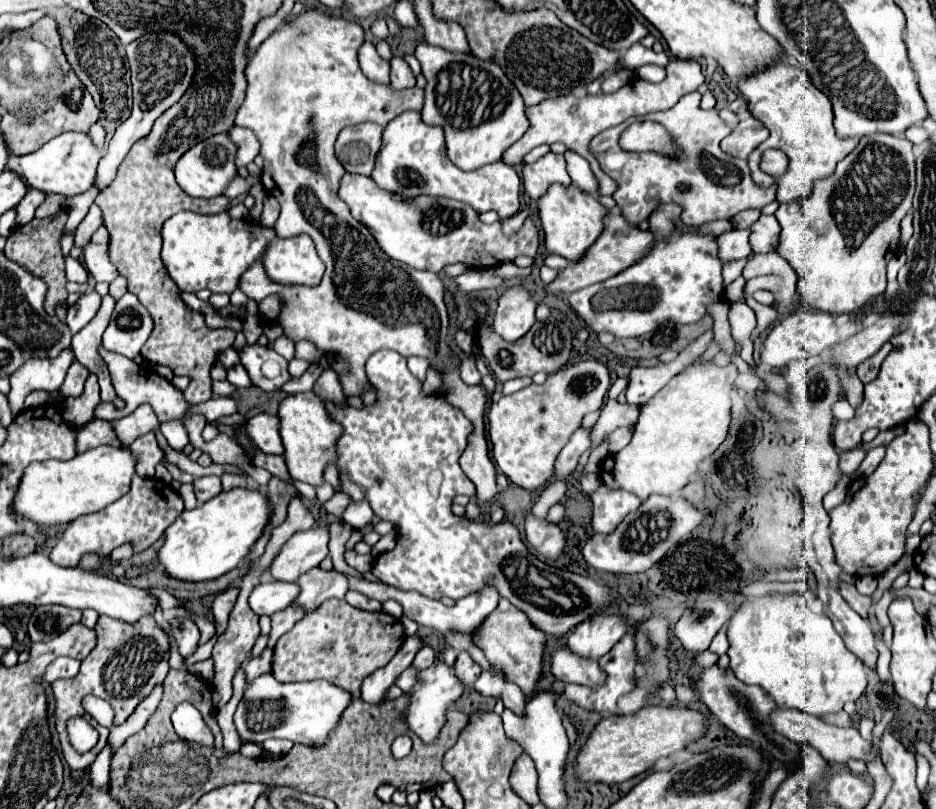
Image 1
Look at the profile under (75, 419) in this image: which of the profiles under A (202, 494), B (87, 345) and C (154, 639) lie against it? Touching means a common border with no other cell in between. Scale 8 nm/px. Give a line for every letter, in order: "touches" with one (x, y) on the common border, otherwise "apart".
A: apart
B: touches (99, 386)
C: apart

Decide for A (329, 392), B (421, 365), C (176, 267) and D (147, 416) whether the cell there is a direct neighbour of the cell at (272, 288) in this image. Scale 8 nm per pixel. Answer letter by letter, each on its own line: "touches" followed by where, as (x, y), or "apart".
A: touches (341, 385)
B: touches (421, 356)
C: touches (285, 284)
D: apart

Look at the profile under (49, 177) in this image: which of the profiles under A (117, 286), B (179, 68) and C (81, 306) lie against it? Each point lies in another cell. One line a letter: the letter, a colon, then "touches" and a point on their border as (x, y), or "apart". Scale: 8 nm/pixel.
A: apart
B: touches (97, 166)
C: apart

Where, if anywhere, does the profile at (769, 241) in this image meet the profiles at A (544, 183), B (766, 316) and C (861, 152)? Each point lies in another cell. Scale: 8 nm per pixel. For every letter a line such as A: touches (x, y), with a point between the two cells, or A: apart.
A: apart
B: apart
C: touches (780, 231)

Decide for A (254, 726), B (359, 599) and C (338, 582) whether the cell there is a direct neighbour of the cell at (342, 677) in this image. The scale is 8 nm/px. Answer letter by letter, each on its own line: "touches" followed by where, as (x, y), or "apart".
A: touches (313, 680)
B: touches (360, 608)
C: touches (324, 601)

